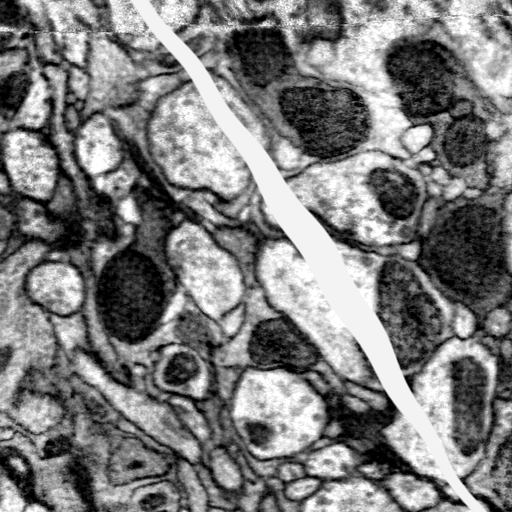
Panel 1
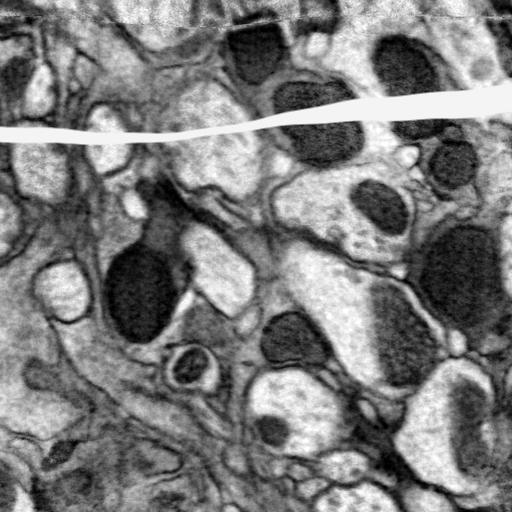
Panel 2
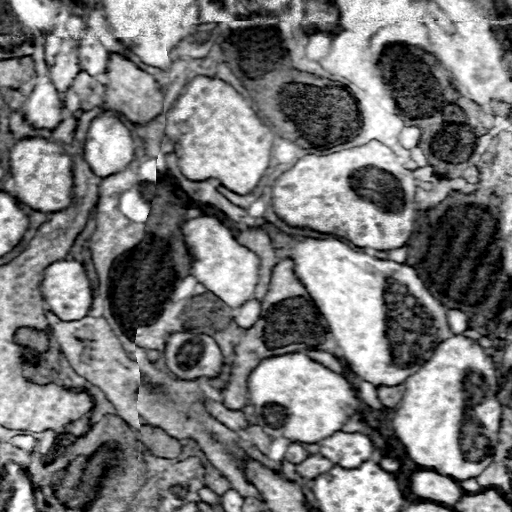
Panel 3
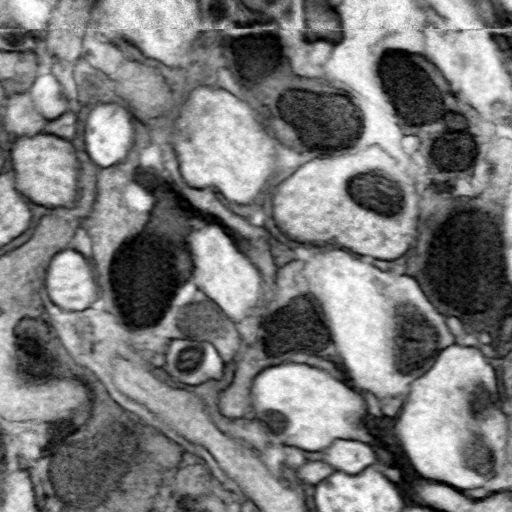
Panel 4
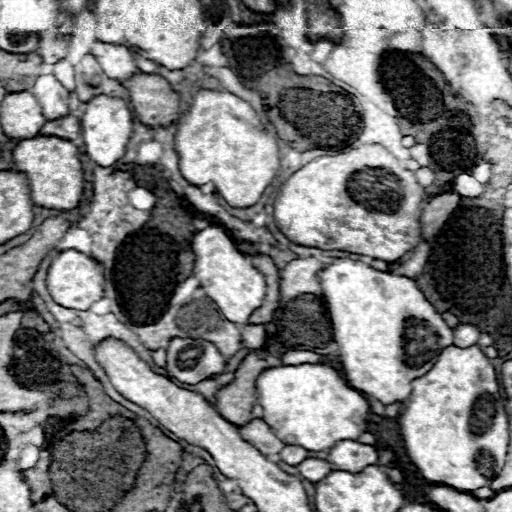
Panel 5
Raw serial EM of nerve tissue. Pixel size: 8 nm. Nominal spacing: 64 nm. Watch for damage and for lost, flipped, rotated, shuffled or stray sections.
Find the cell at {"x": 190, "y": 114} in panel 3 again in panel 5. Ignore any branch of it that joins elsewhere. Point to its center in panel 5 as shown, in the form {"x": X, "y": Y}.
{"x": 220, "y": 141}

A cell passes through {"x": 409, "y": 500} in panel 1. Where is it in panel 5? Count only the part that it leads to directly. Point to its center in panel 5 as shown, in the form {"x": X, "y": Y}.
{"x": 465, "y": 508}

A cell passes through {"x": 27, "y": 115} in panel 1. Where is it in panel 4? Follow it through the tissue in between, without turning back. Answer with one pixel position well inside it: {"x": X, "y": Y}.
{"x": 47, "y": 95}

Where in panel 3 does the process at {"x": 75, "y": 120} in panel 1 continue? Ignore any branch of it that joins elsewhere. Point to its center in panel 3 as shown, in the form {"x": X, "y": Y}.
{"x": 65, "y": 133}

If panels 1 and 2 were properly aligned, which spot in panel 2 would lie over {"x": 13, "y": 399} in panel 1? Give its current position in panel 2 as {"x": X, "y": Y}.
{"x": 19, "y": 406}

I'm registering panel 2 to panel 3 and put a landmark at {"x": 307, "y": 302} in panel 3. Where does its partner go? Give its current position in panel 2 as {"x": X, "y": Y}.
{"x": 307, "y": 316}

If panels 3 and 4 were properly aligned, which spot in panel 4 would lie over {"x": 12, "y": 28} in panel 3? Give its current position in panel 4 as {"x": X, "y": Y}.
{"x": 12, "y": 20}

